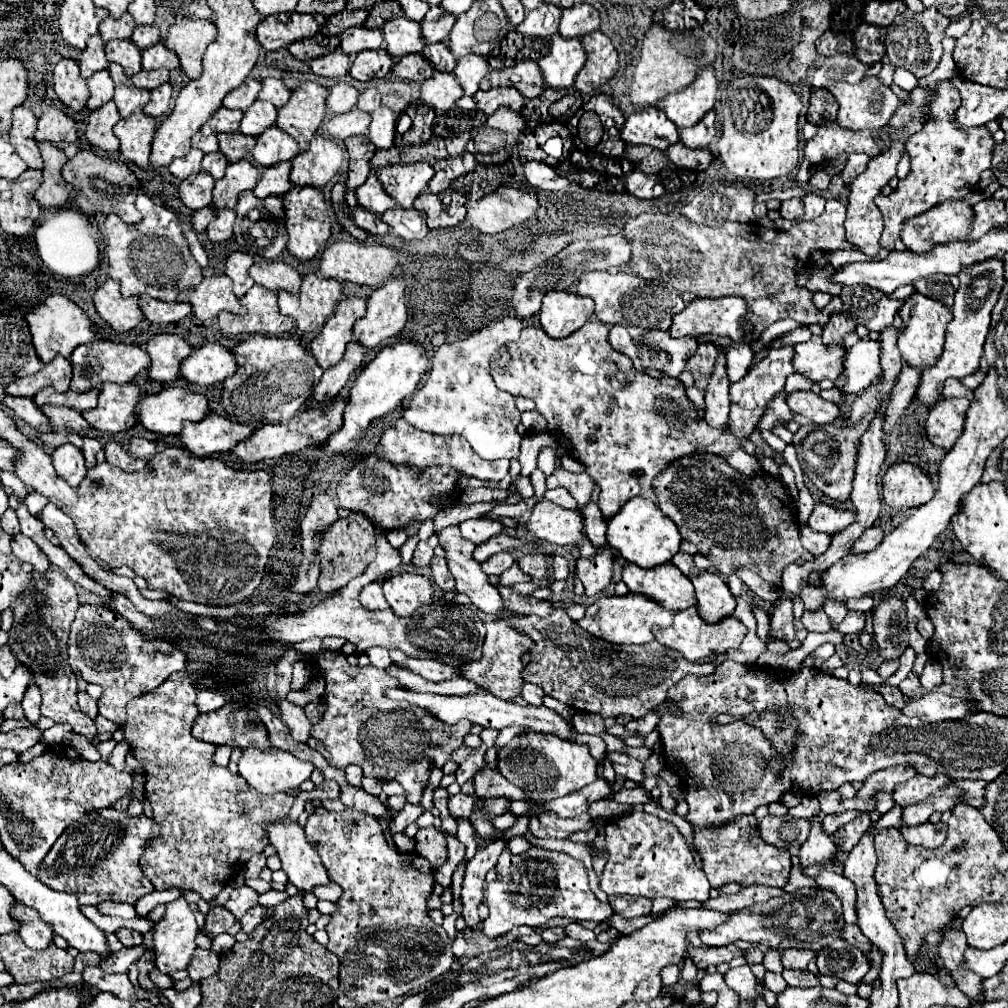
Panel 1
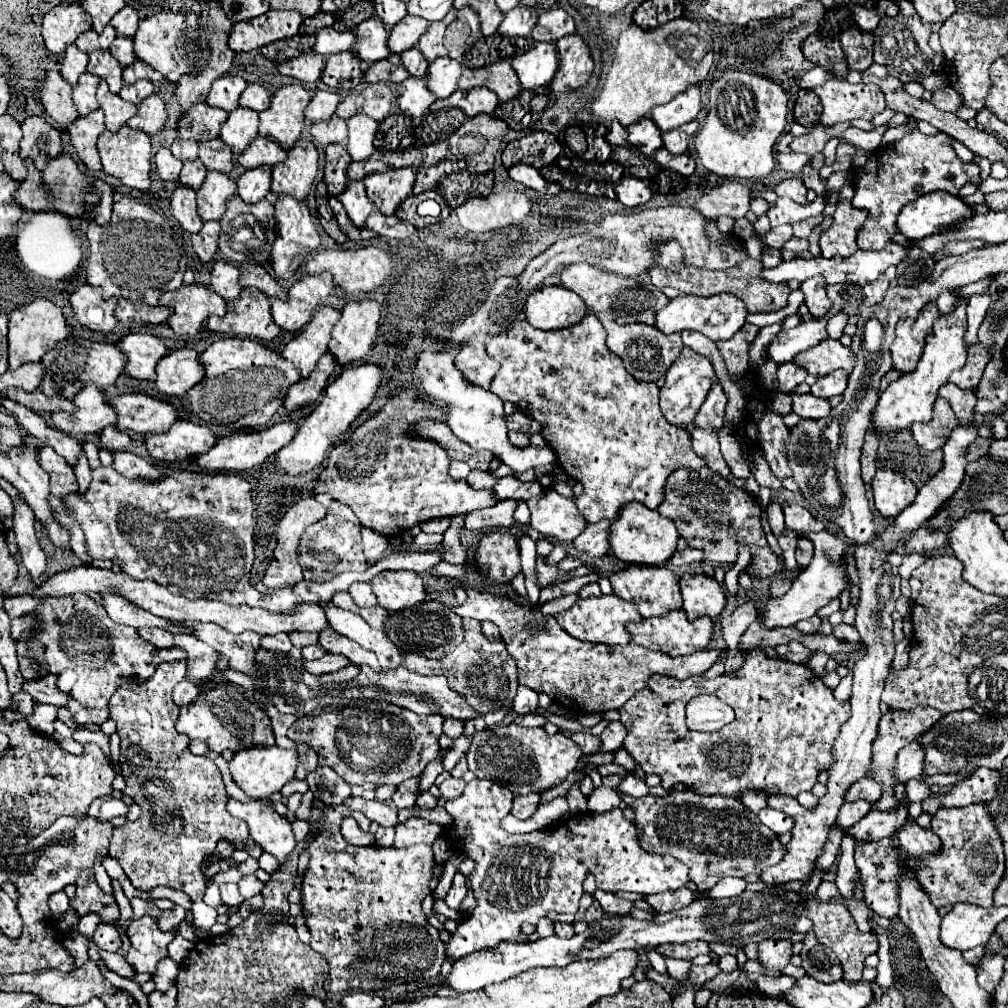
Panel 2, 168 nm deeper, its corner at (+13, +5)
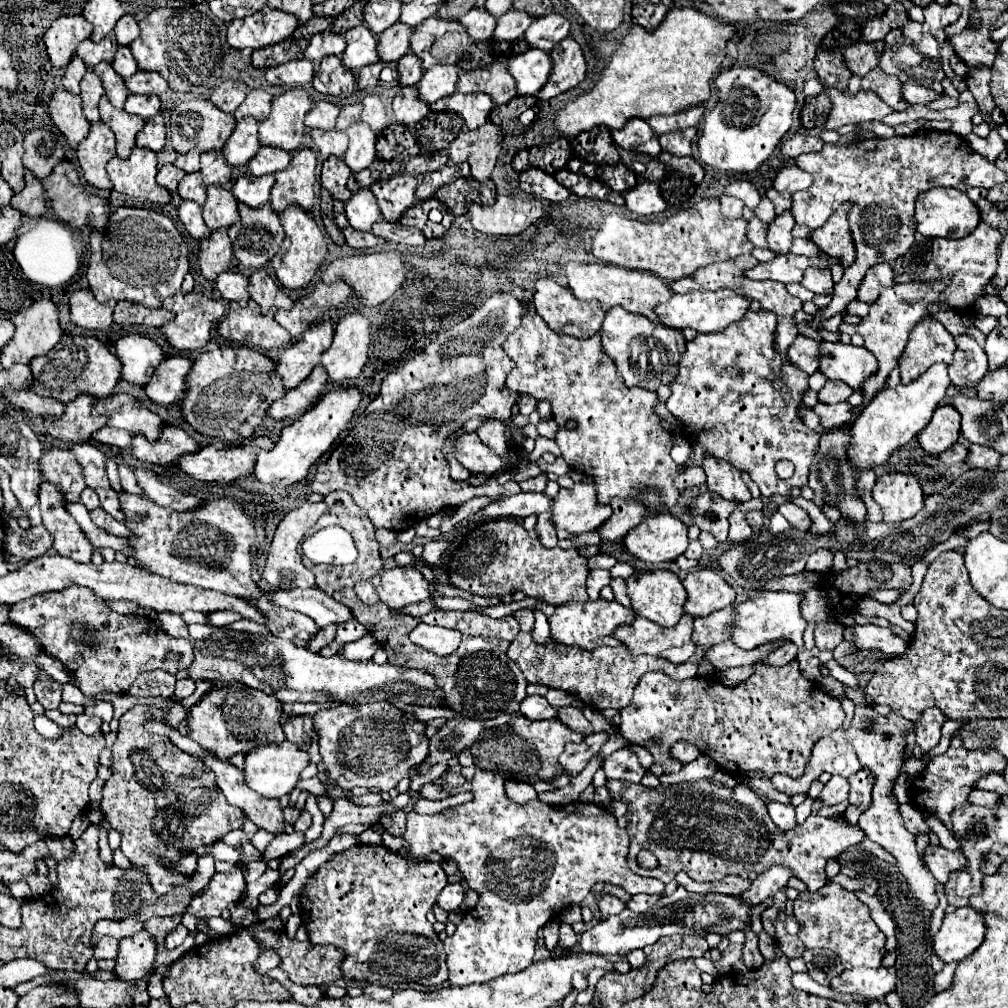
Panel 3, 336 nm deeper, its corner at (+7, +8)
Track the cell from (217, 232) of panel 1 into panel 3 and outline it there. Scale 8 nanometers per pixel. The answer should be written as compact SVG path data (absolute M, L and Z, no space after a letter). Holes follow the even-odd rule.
M218 228L208 238L200 240L200 270L208 280L216 280L216 276L224 270L230 270L234 262L232 244L226 228Z

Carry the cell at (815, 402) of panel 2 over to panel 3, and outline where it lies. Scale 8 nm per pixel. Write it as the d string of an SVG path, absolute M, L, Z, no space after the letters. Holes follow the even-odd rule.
M818 402L812 408L820 416L822 428L838 428L850 420L850 404L848 402L838 402L838 404L822 404Z

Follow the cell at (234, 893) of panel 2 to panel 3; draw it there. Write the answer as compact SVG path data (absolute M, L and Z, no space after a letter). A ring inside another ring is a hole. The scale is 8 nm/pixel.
M234 868L226 874L214 874L206 892L192 898L186 911L197 919L216 917L230 902L238 902L246 890L244 874L240 868Z

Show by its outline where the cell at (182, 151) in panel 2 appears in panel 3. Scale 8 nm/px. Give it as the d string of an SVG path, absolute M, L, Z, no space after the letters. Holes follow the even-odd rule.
M192 150L192 152L186 152L186 154L178 154L176 162L174 162L178 168L182 168L184 172L196 172L200 170L200 152Z

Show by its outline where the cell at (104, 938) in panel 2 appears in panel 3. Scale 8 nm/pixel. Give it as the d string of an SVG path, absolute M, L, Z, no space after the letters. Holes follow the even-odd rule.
M104 936L98 940L96 948L94 948L94 958L116 958L118 956L118 940Z

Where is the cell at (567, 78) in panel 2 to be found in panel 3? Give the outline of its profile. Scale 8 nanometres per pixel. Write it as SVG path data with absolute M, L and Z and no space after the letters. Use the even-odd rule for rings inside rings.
M572 36L556 44L550 56L552 56L554 68L548 84L538 92L540 100L548 100L566 90L572 90L586 78L586 58L582 54L580 44Z

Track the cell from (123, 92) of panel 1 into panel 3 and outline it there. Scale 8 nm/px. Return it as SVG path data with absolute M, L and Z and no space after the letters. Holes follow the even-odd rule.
M102 96L102 100L100 100L100 118L116 134L116 152L122 158L128 156L134 146L136 132L144 126L144 118L134 116L134 114L126 112L124 108L114 108L108 100L108 96Z

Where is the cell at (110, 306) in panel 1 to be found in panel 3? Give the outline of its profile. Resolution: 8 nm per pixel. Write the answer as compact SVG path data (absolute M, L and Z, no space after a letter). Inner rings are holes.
M90 288L76 290L70 296L70 320L88 330L108 330L112 326L112 310L116 300L100 304Z

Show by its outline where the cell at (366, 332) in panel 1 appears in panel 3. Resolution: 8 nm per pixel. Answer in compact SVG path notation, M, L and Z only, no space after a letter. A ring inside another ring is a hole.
M360 312L346 314L338 320L334 342L322 354L322 366L332 382L340 384L344 378L356 378L368 362L370 350L370 320Z

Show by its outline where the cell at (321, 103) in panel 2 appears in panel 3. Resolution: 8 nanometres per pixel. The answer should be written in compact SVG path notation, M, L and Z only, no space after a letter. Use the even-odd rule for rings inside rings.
M320 100L314 104L314 108L306 114L306 126L308 128L324 128L332 130L336 126L340 106L328 100Z

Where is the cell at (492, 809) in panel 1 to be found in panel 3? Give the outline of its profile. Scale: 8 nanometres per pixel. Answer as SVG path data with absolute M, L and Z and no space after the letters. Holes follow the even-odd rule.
M478 770L472 778L474 800L448 808L434 816L420 816L408 812L408 826L402 838L408 842L408 852L414 856L428 856L440 852L442 858L454 860L464 874L468 886L480 894L476 908L464 914L456 932L444 940L446 962L450 970L448 982L452 986L482 984L502 974L516 974L528 968L534 960L538 930L550 920L550 914L580 904L590 888L598 882L624 888L628 894L662 894L664 882L644 878L628 868L628 834L618 826L610 808L598 804L572 802L566 806L550 806L532 800L524 806L506 796L504 780L498 774Z

